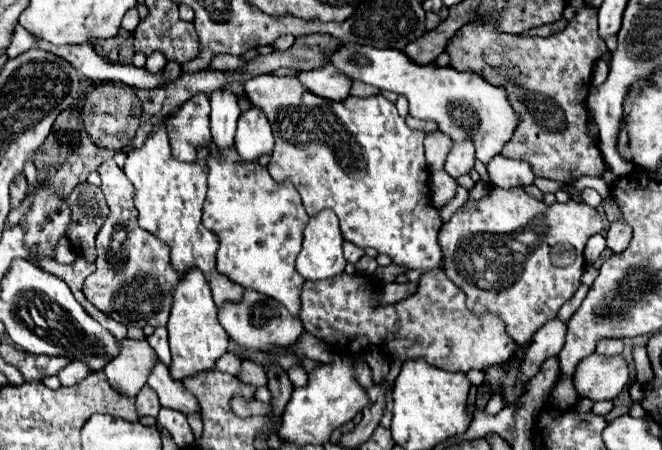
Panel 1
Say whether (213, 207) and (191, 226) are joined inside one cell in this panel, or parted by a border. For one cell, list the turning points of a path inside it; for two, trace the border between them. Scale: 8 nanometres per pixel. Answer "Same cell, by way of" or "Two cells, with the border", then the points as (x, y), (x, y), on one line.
Two cells, with the border (207, 169), (207, 194), (203, 203), (201, 221), (206, 228), (212, 229), (213, 233), (216, 233), (220, 239), (217, 257)

